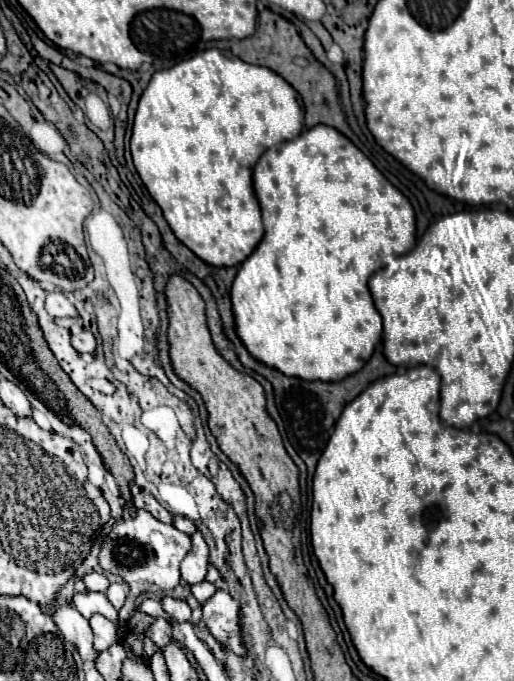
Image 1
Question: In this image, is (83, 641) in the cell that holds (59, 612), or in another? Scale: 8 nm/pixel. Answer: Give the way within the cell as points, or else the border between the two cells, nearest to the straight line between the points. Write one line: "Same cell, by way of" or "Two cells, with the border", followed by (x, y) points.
Same cell, by way of (79, 628)

